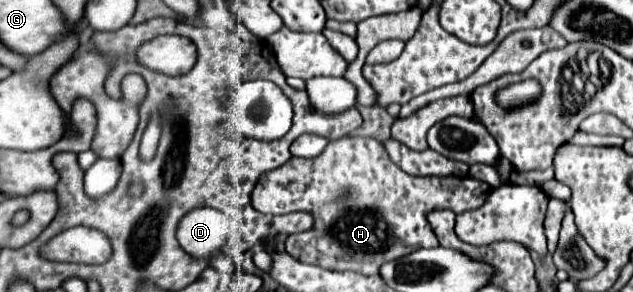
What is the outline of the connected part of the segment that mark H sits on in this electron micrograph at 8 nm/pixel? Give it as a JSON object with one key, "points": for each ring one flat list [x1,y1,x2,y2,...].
{"points":[[342,137,330,141,328,147,314,159,292,157,278,169,272,169,260,175,251,204,260,213,291,213,294,211,312,211,316,215,314,229,306,233,296,233,286,239,286,251,300,259,302,263,326,267,328,271,356,271,360,275,376,275,378,267,384,261,400,259,410,251,420,247,438,247,438,239,430,229,426,215,434,209,470,211,484,205,490,195,490,185,472,177,412,177,400,171,384,151,382,143,370,137]]}

